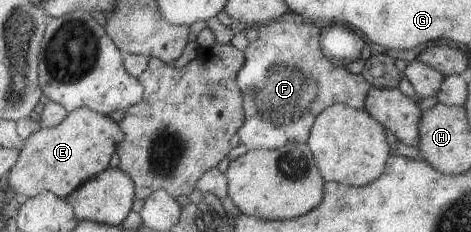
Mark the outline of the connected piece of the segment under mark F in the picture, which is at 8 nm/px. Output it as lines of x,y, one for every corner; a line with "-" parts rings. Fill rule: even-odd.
287,16
265,23
257,29
258,36
250,41
244,53
243,65
235,80
242,95
244,122
237,129
240,143
248,150
271,150
287,142
306,143
310,127
316,115
333,104
345,104
355,109
364,109
363,100
370,88
361,74
352,74
346,68
333,65
320,51
320,24
304,23

